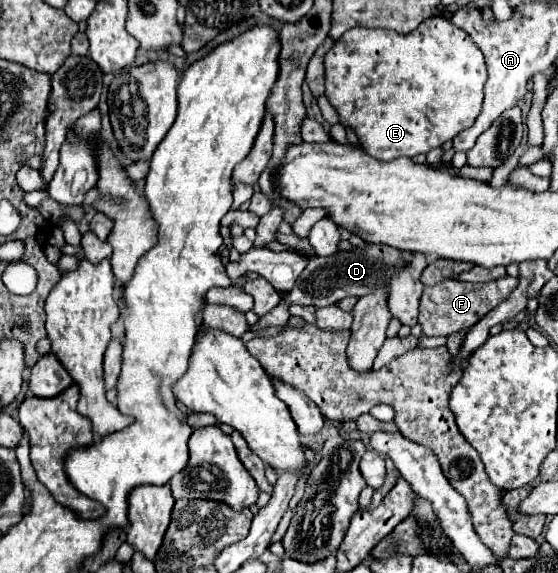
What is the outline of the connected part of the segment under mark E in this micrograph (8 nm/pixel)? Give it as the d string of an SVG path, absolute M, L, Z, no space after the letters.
M449 16L427 18L411 34L397 34L393 30L353 28L353 30L347 30L339 40L335 40L333 48L325 54L325 96L337 108L337 112L341 116L341 124L343 126L351 126L355 130L359 142L361 142L361 146L367 150L367 154L371 154L377 160L393 160L393 158L399 158L399 156L413 158L413 156L417 156L421 152L427 154L429 150L439 148L447 140L453 140L461 130L469 128L475 122L475 118L479 116L481 102L483 102L483 84L485 84L485 80L487 80L487 70L485 70L485 58L483 58L481 50L469 38L469 34L463 34L461 28L453 26Z

